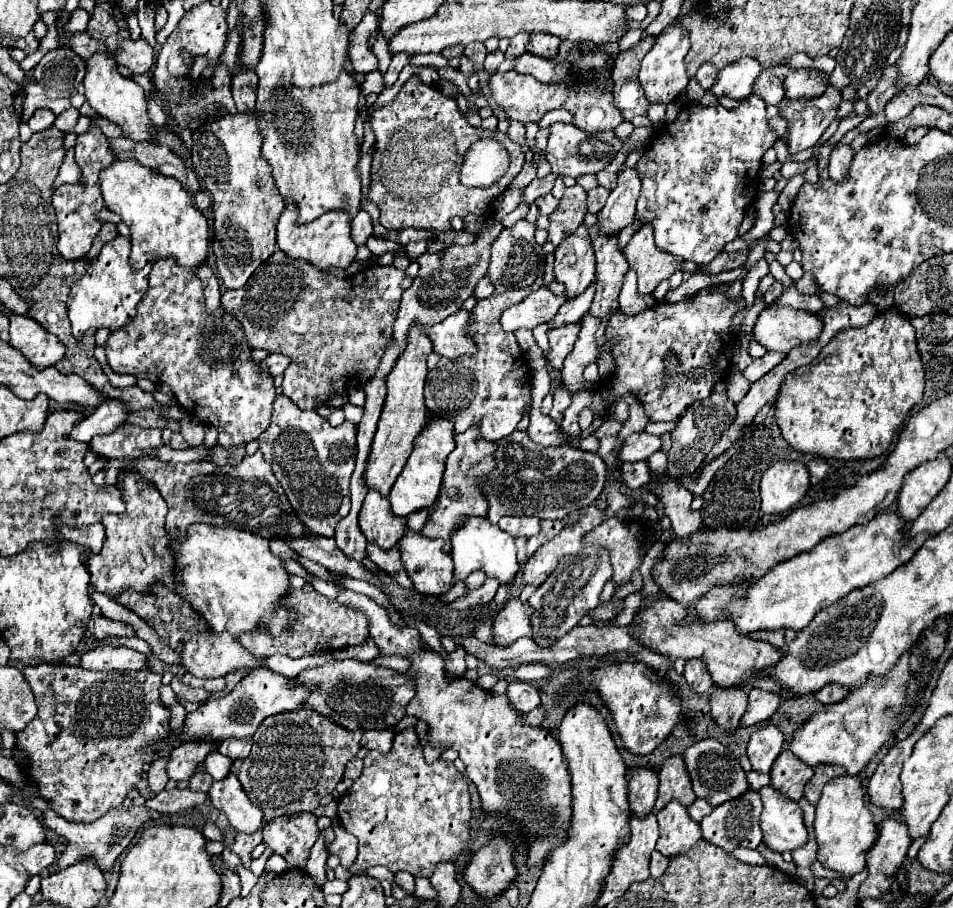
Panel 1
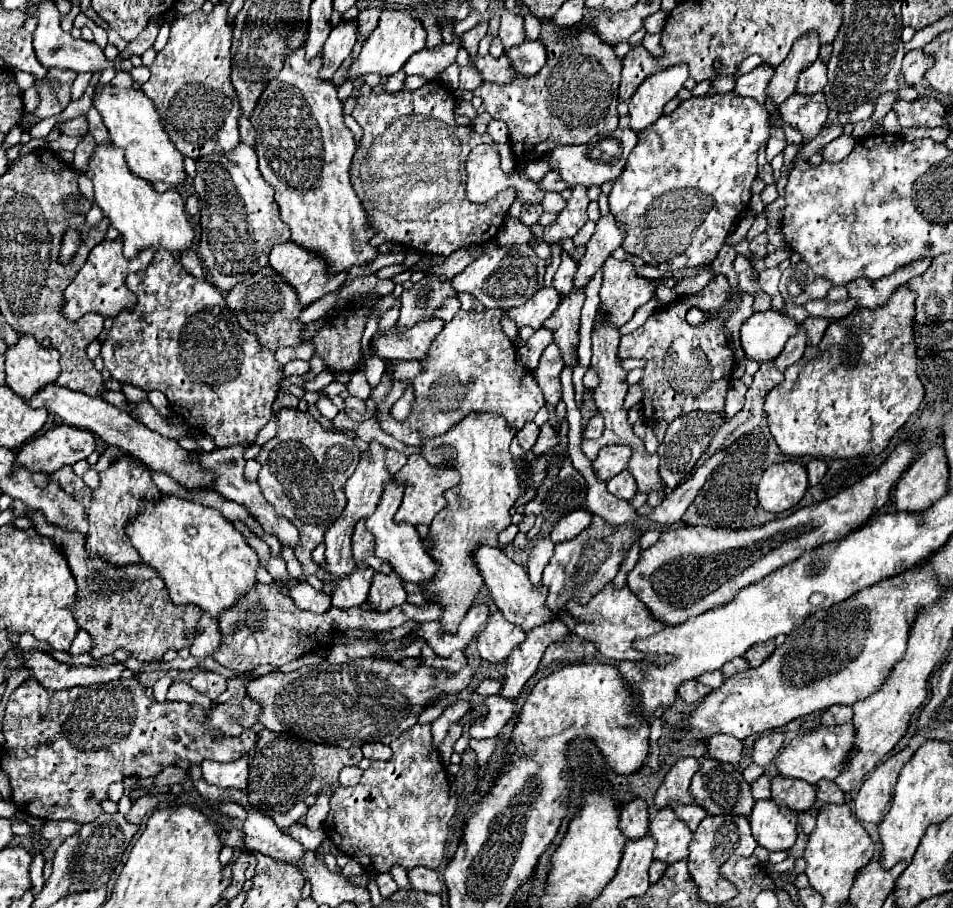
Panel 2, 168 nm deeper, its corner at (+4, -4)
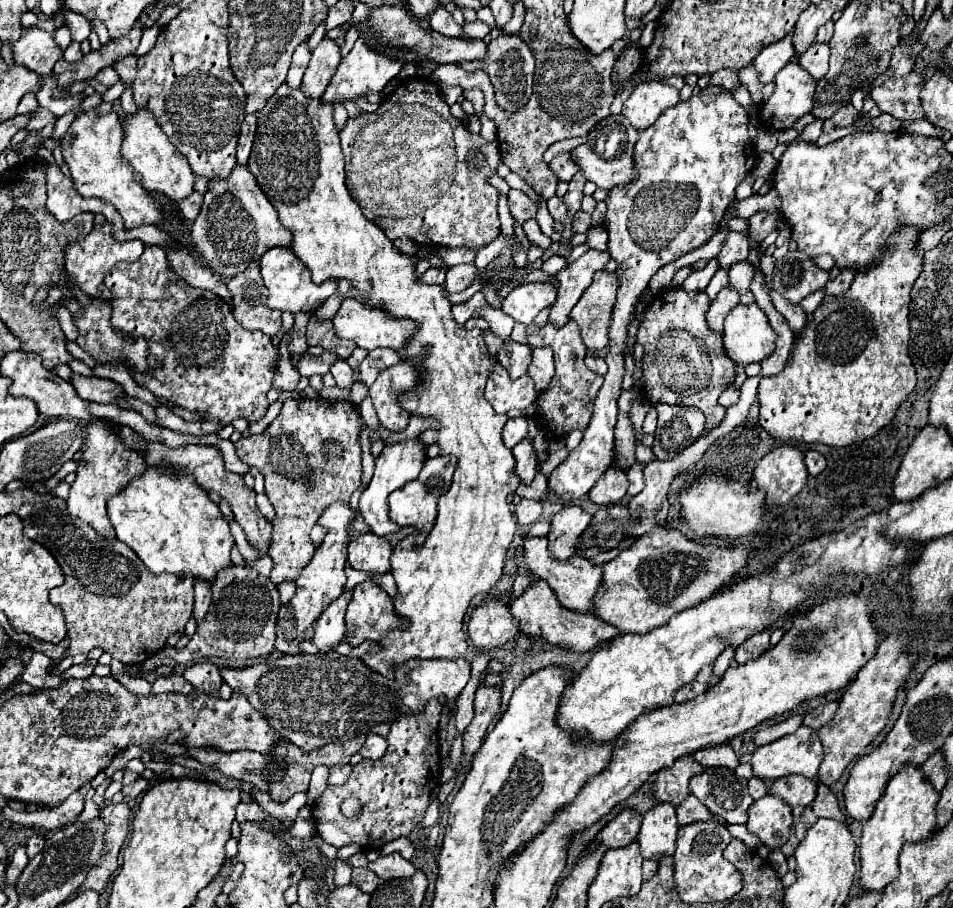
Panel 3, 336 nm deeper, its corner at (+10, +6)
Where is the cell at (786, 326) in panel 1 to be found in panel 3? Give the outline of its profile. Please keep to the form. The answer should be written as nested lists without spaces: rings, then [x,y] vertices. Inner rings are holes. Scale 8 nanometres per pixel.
[[[737,304],[725,318],[723,342],[731,360],[761,362],[775,350],[775,332],[757,304]]]

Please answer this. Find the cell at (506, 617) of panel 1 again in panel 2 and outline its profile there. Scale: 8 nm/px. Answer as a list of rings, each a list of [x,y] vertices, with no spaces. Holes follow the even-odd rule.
[[[497,610],[495,614],[489,616],[487,624],[477,634],[477,650],[483,660],[495,664],[503,662],[511,654],[511,650],[523,640],[525,632],[519,626],[507,622],[503,614]]]

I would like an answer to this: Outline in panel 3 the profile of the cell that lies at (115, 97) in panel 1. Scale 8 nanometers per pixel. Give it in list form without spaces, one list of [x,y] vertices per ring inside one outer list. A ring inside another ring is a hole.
[[[137,108],[135,114],[121,114],[121,126],[123,126],[121,158],[127,160],[137,174],[141,174],[145,190],[163,192],[175,202],[193,192],[195,176],[189,168],[187,158],[169,142],[169,138],[165,138],[165,132],[161,130],[161,126],[157,126],[157,120],[153,118],[153,114],[149,114],[149,110]]]

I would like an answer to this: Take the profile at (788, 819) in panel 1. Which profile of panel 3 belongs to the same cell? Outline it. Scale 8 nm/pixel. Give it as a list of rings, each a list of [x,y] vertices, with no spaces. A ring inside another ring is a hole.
[[[767,794],[751,804],[749,820],[745,826],[749,832],[757,834],[765,846],[775,850],[787,842],[791,824],[791,808],[781,798]]]

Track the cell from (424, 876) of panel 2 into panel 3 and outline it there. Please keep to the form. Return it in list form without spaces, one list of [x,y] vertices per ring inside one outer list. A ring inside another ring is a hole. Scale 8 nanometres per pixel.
[[[395,852],[389,856],[379,856],[375,862],[369,862],[369,870],[373,870],[381,880],[393,880],[411,878],[419,868]]]

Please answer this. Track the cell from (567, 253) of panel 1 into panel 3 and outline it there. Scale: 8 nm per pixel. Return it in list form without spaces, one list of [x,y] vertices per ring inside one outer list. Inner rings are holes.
[[[569,318],[567,326],[537,326],[535,322],[527,326],[527,344],[529,346],[551,346],[555,352],[555,376],[549,384],[549,388],[537,398],[539,410],[535,414],[535,420],[539,422],[539,428],[547,432],[549,438],[565,438],[571,430],[585,430],[591,422],[593,416],[593,402],[597,398],[597,392],[601,388],[603,376],[591,372],[585,364],[585,350],[587,346],[583,344],[577,322]]]

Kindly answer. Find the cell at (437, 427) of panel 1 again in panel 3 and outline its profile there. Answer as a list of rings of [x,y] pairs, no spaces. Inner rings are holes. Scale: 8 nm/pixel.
[[[454,456],[427,458],[423,462],[421,474],[415,480],[411,480],[405,486],[391,492],[391,496],[389,496],[389,518],[399,526],[415,526],[421,532],[431,532],[433,522],[437,518],[437,500],[449,490],[456,463],[457,459]]]

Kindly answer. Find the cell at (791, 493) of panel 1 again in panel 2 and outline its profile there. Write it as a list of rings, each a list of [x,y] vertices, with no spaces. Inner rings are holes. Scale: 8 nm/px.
[[[799,462],[771,464],[759,484],[759,506],[767,512],[785,512],[793,508],[807,492],[807,472]]]

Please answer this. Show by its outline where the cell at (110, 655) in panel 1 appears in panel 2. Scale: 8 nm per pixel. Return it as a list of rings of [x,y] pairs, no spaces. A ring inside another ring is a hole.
[[[19,650],[23,666],[31,670],[31,676],[49,690],[65,690],[73,686],[93,686],[117,680],[125,670],[121,664],[99,664],[99,666],[69,666],[53,660],[49,654],[39,650]]]

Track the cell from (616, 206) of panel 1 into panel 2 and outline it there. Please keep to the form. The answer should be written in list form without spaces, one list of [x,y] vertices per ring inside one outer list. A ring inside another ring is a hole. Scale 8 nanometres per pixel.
[[[605,216],[597,222],[597,230],[587,244],[585,258],[579,262],[577,272],[573,276],[573,288],[585,288],[587,282],[595,276],[595,272],[603,266],[603,262],[617,250],[623,242],[623,234],[615,224],[613,216]]]

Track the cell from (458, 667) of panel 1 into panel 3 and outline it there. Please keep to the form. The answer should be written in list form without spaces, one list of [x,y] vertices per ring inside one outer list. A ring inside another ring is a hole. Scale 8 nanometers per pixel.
[[[365,580],[363,584],[355,586],[345,616],[351,646],[359,646],[363,640],[381,642],[389,630],[405,626],[407,618],[397,618],[397,614],[393,614],[391,600],[393,598],[373,580]]]

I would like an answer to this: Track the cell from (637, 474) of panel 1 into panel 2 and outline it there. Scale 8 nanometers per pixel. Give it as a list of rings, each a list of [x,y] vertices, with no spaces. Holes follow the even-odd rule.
[[[623,470],[621,474],[617,474],[613,480],[607,482],[607,492],[613,494],[619,500],[629,500],[635,496],[637,488],[635,488],[635,478],[629,476],[627,470]]]

